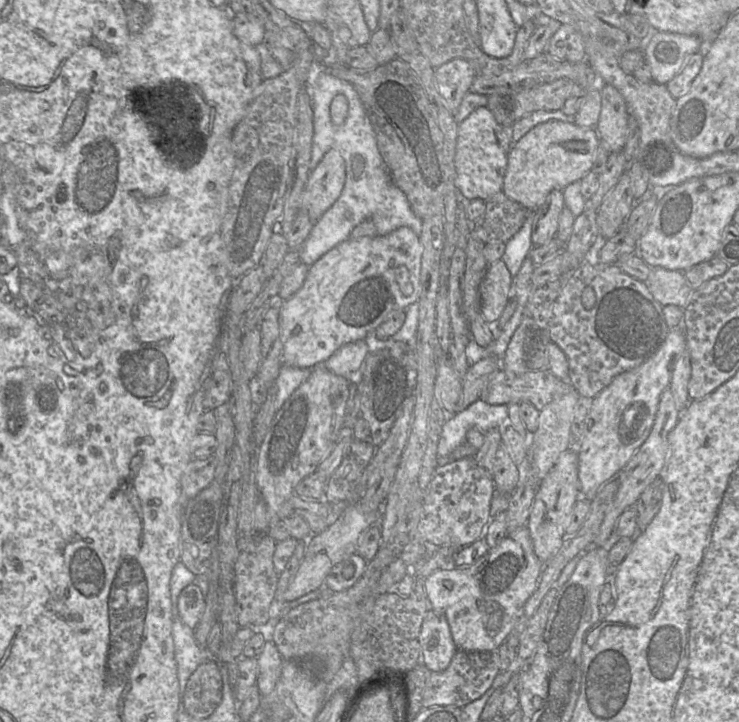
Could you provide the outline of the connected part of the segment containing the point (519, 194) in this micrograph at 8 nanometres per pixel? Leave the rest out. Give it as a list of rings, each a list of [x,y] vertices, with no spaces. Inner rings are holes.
[[[559,120],[535,126],[510,149],[502,192],[528,210],[536,210],[551,191],[562,191],[591,171],[599,143],[595,128],[584,128]]]

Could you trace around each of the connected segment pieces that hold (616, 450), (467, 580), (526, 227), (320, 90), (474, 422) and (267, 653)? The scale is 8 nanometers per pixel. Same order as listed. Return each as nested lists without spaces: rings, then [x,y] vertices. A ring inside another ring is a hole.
[[[682,326],[670,329],[659,349],[639,366],[615,376],[589,403],[588,429],[577,450],[581,498],[591,500],[600,488],[617,476],[647,439],[660,396],[669,388],[677,358],[687,349]]]
[[[526,525],[508,533],[497,546],[475,564],[467,568],[441,569],[423,580],[430,609],[443,613],[448,621],[453,641],[458,650],[494,651],[503,644],[523,614],[527,600],[536,589],[544,563],[534,552]]]
[[[530,212],[520,230],[506,242],[505,252],[501,260],[506,264],[513,277],[518,273],[523,261],[529,257],[533,248],[532,222],[533,212]]]
[[[329,70],[312,72],[310,81],[304,86],[309,88],[313,107],[310,171],[319,164],[326,152],[335,148],[345,161],[346,180],[339,198],[314,222],[309,236],[300,247],[300,262],[312,265],[329,250],[350,238],[352,230],[365,219],[374,222],[378,235],[386,235],[400,227],[409,227],[419,236],[422,231],[422,220],[412,211],[403,191],[394,184],[379,152],[375,132],[355,87],[333,76]],[[338,94],[347,98],[348,114],[345,122],[336,126],[331,121],[330,105]]]
[[[479,399],[461,412],[449,416],[443,425],[438,445],[438,459],[449,457],[466,441],[467,432],[477,428],[484,433],[507,424],[508,407],[490,405]]]
[[[267,640],[257,661],[258,673],[256,686],[262,697],[266,697],[273,692],[276,686],[284,660],[275,644],[271,640]]]

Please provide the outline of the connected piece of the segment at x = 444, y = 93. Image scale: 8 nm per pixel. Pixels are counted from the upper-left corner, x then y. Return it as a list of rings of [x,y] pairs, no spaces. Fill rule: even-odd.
[[[462,58],[448,61],[435,69],[438,91],[452,113],[458,110],[464,96],[470,92],[475,78],[473,66]]]

